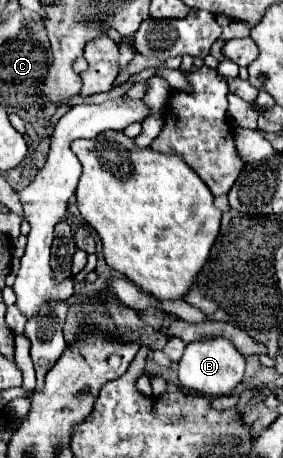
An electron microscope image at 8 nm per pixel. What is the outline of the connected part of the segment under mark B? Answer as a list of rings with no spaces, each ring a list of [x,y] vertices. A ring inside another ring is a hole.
[[[214,337],[208,341],[188,343],[184,355],[178,363],[178,383],[186,391],[196,391],[202,395],[230,395],[244,377],[244,355],[224,337]]]

